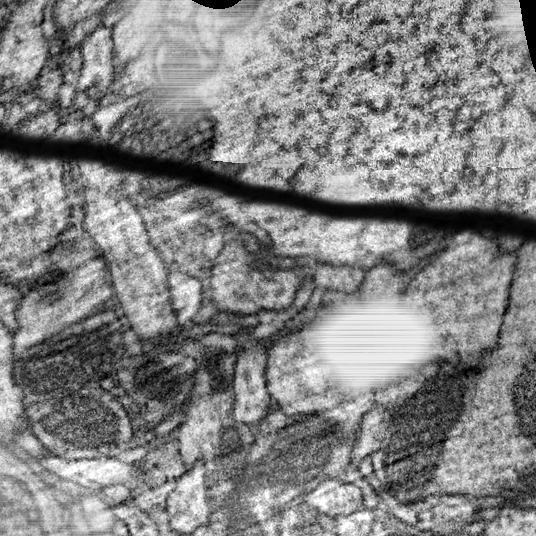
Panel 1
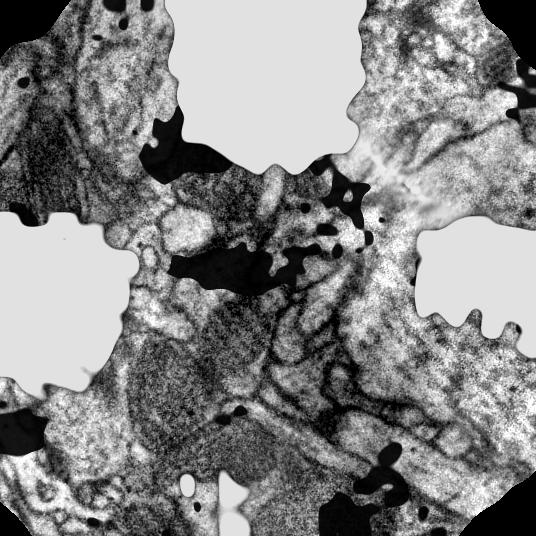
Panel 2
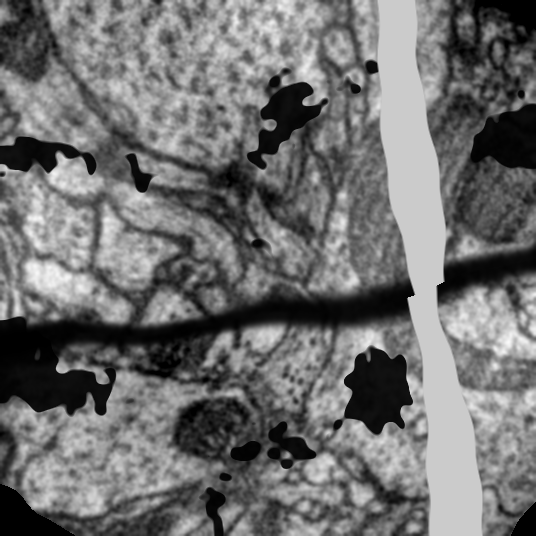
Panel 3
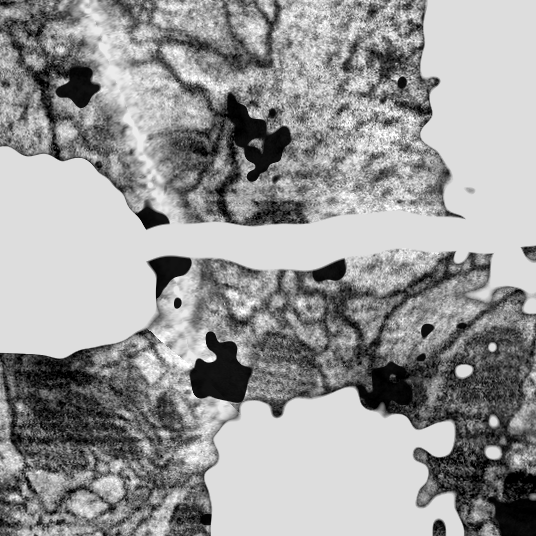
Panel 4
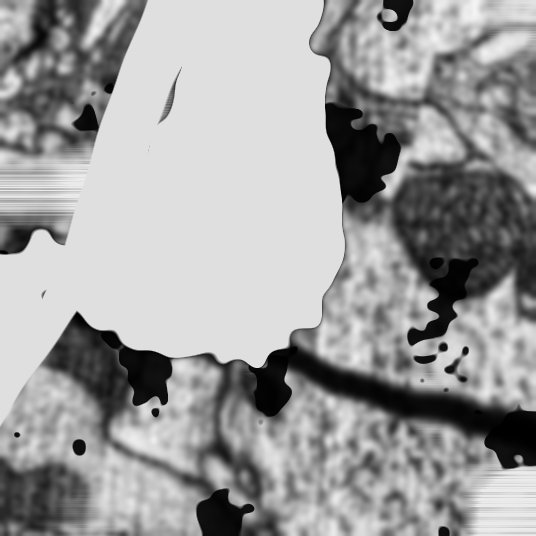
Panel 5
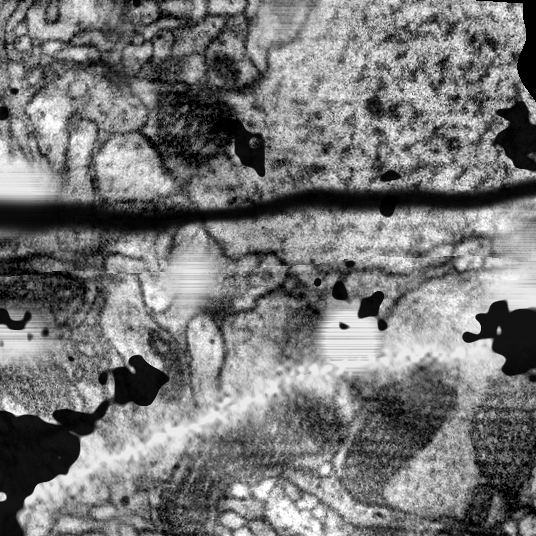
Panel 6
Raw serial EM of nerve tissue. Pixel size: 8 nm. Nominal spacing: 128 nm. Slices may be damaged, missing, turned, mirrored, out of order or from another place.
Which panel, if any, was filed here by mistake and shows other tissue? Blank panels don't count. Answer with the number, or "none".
none

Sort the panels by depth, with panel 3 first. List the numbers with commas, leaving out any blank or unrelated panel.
3, 2, 4, 6, 1, 5

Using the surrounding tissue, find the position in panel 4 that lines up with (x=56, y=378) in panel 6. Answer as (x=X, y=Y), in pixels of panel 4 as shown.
(x=68, y=429)

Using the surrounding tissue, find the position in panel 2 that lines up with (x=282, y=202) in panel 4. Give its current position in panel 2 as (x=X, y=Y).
(x=323, y=278)

